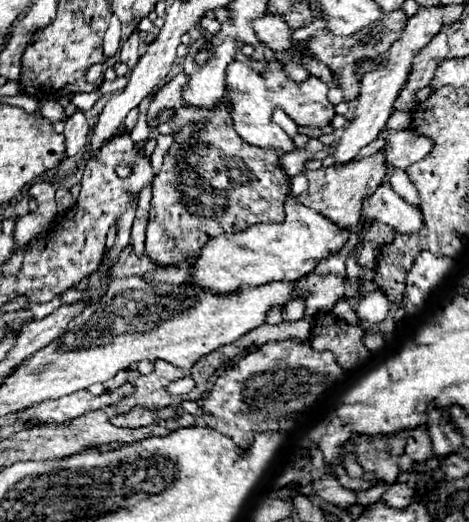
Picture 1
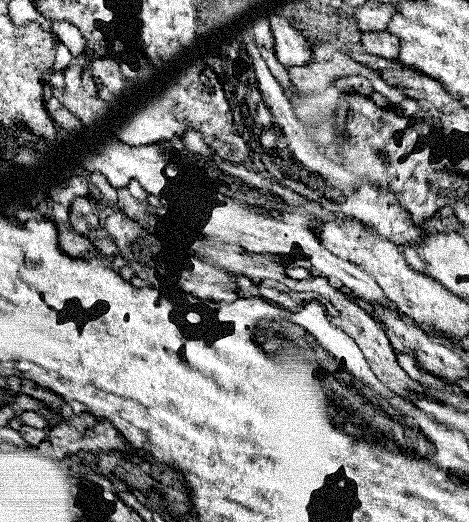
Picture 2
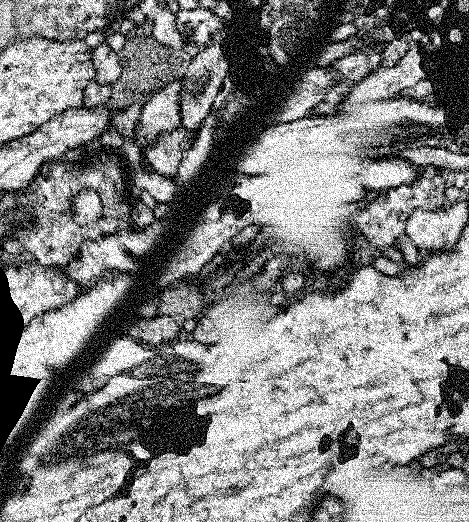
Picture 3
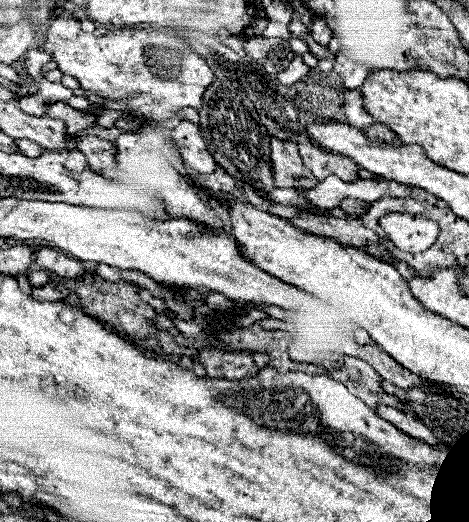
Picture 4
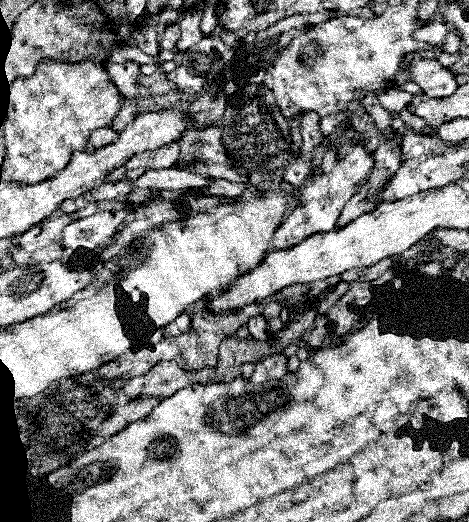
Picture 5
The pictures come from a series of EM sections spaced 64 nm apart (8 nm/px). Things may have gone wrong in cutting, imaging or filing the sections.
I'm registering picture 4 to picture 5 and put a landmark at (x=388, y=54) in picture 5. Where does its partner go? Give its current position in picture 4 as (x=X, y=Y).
(x=85, y=71)

